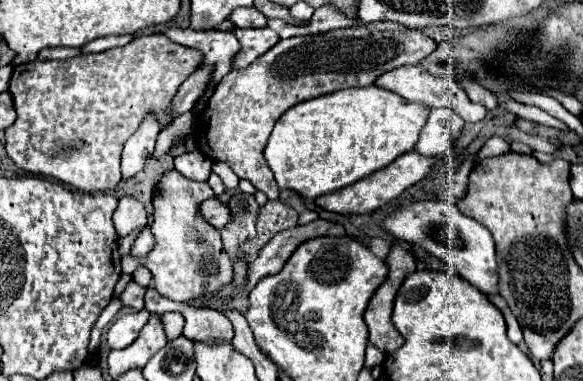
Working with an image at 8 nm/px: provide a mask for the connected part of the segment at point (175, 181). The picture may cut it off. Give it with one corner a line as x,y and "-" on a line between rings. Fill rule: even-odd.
167,170
155,186
153,192
153,224
151,234
155,238
153,250
143,256
125,256
123,272
133,274
139,266
151,270
155,280
155,290
175,302
201,302
215,296
221,288
233,282
233,264
229,254
223,248
221,234
217,228
207,224
199,212
199,204
207,198
213,198
209,184
193,182
181,176
175,170

